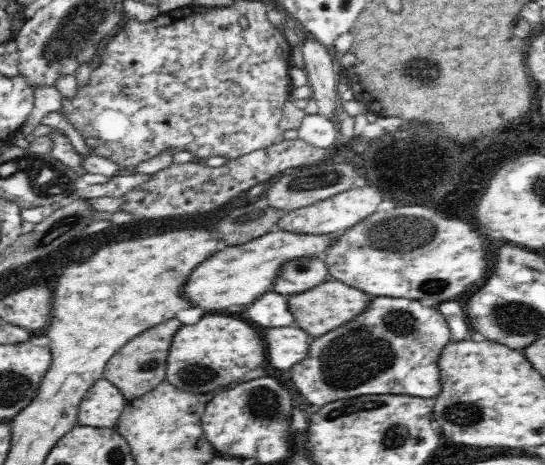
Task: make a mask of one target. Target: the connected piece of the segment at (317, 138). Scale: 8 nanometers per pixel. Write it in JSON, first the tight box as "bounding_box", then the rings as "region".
{"bounding_box":[298,114,339,147],"region":[[[321,114],[305,115],[298,127],[298,137],[317,146],[333,147],[338,143],[339,123]]]}

